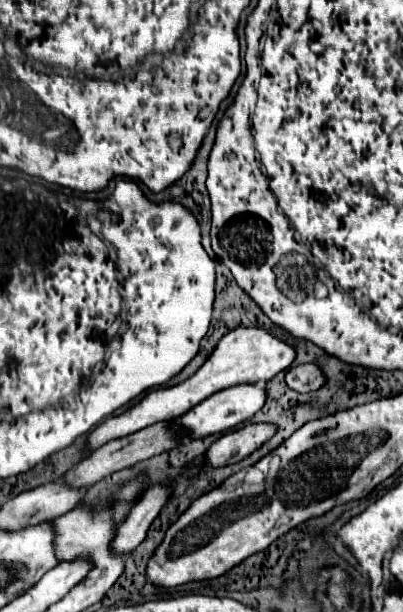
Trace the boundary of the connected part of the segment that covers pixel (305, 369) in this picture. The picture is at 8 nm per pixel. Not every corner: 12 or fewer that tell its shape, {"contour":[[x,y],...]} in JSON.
{"contour":[[315,363],[287,369],[285,383],[297,393],[317,391],[325,375]]}

